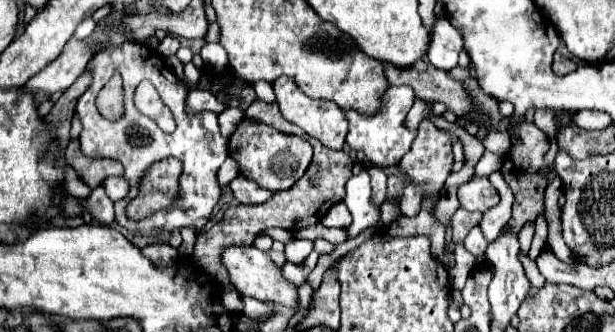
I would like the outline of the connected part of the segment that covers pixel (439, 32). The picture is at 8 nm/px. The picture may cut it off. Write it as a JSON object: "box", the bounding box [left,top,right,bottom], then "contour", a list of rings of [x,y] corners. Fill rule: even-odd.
{"box":[428,17,464,71],"contour":[[[436,17],[432,27],[428,61],[442,71],[450,71],[458,65],[460,51],[464,51],[462,33],[454,29],[450,21],[446,21],[446,17]]]}

